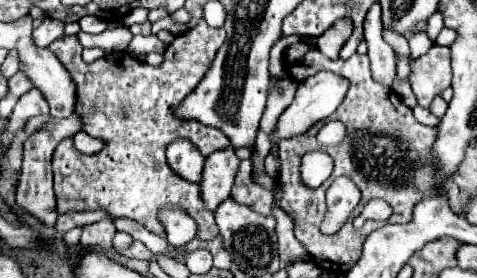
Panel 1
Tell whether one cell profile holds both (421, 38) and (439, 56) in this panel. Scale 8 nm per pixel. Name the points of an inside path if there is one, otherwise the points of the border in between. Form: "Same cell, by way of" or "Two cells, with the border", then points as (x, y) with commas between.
Two cells, with the border (411, 60), (419, 59), (420, 57), (422, 57), (422, 55), (425, 55), (431, 48), (433, 48), (433, 44)

